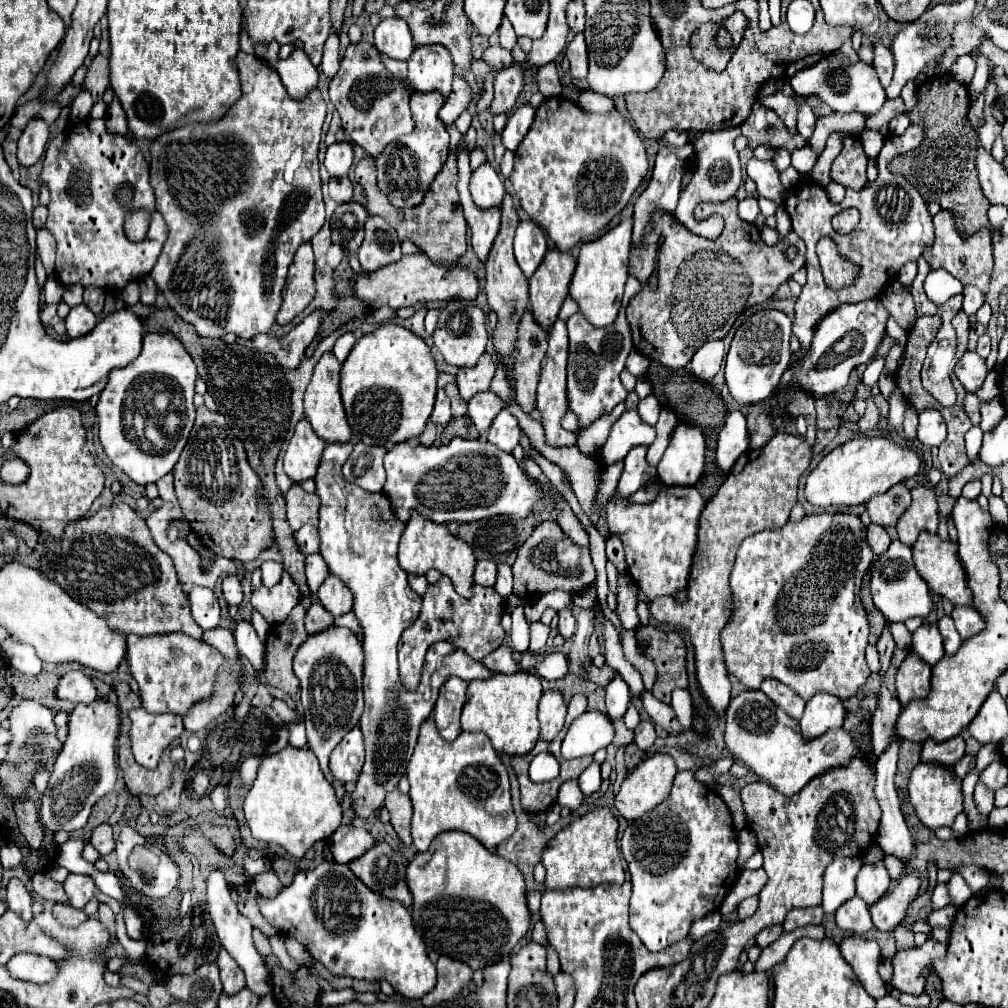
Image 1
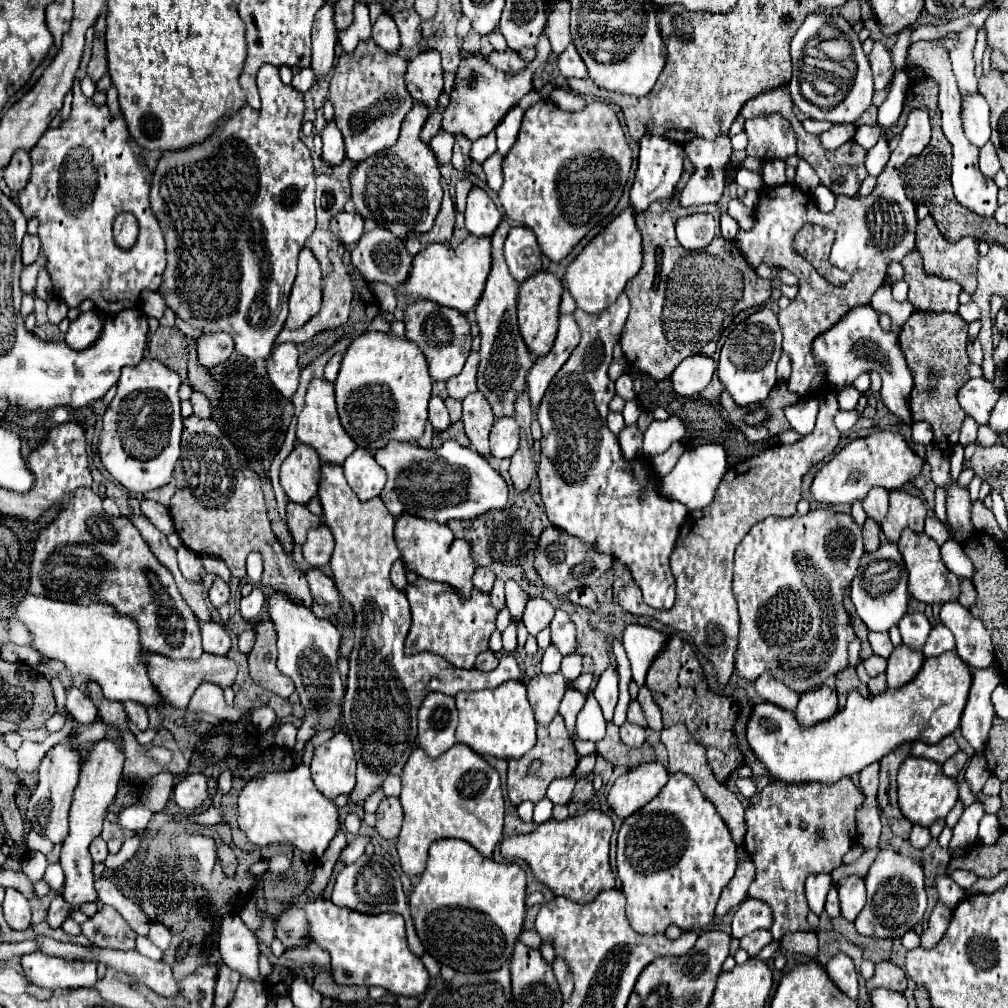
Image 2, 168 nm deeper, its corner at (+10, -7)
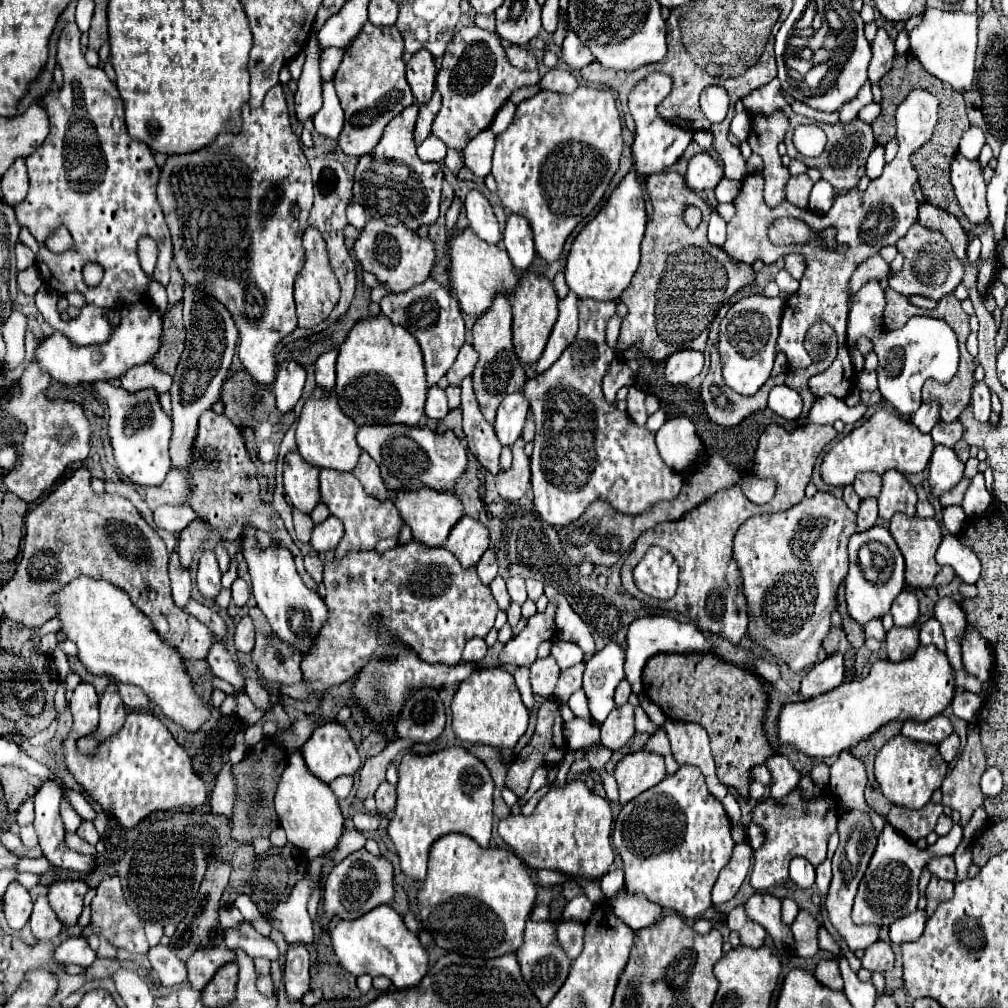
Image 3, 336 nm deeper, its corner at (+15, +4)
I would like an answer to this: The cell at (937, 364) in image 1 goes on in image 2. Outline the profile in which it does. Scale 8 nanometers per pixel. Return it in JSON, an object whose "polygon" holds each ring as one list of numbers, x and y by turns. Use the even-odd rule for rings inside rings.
{"polygon":[[909,252,901,260,905,268,905,282,909,284,909,302,925,312,957,312,961,286,955,280,929,276,923,268,921,254]]}

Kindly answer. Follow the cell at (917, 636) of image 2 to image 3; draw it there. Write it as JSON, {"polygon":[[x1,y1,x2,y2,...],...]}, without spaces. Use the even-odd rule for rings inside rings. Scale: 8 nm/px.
{"polygon":[[902,591,900,597,892,603,892,617,896,627,910,627,918,623,920,609,918,609,918,597,912,591]]}

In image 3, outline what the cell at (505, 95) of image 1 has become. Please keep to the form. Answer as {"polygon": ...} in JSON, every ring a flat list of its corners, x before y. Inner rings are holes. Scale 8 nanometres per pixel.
{"polygon":[[464,27,450,41,436,77,436,87,442,93,442,107,434,119,432,133,448,147,462,149,478,131,490,127,496,111,516,89,538,81,538,73,524,73,508,63,496,33,480,27]]}

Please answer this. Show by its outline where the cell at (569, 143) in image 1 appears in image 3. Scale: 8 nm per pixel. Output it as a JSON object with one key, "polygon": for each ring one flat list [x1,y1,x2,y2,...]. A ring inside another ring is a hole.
{"polygon":[[580,85,574,93,552,93,538,91,528,101,522,101,516,109,512,125,496,137,492,175,496,179,496,193,504,207,512,213,528,219,534,231,536,251,548,263,556,261,562,253,566,237,574,227,602,201,606,187,618,171,622,153,622,125,616,109,614,95,606,89]]}

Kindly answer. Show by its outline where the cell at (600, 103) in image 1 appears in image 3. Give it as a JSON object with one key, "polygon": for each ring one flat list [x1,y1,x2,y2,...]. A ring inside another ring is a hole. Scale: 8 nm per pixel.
{"polygon":[[550,69,542,81,540,81,540,89,546,89,546,91,556,91,556,93,572,93,574,89,578,87,578,81,576,77,566,71,566,69]]}

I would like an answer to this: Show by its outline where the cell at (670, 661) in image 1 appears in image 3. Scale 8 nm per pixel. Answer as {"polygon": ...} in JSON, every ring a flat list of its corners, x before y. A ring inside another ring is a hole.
{"polygon":[[660,653,646,663,642,683,646,697,652,699,668,719,700,723,708,731,712,757,716,763,716,775,720,783,734,785,742,797,748,797,748,783,750,783,748,769,754,765,762,765,770,755,774,755,762,731,766,693,762,685,756,681,756,677,736,665,722,663,714,653]]}

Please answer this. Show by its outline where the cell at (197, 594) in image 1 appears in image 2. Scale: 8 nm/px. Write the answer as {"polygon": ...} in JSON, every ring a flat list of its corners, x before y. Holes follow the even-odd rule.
{"polygon":[[201,622,201,636,203,636,203,650,215,656,227,656,231,650,231,638,219,622]]}

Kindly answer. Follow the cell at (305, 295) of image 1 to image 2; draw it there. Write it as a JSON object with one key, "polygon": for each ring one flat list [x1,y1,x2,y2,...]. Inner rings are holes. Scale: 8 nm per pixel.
{"polygon":[[309,248,299,254,299,272,289,296,289,318,285,328,297,330,319,314,323,300,323,276,317,258]]}

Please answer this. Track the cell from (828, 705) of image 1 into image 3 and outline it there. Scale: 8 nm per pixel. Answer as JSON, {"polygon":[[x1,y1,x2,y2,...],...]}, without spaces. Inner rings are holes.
{"polygon":[[834,653,828,659,816,663,802,679,798,695,806,701,818,697,822,693,832,691,834,687,844,683,844,661,842,653]]}

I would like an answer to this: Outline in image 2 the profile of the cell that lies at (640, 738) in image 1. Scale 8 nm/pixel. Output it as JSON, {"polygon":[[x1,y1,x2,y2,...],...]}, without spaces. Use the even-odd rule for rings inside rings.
{"polygon":[[625,722,619,728,619,738,627,746,643,746,643,742,645,742,645,730,641,726,637,726,637,724]]}

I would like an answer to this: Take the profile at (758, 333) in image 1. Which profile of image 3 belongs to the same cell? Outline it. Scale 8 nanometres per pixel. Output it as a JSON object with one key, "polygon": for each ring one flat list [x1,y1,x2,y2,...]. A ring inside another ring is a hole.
{"polygon":[[750,295,734,303,726,313,726,317,722,319,718,333,722,377,724,383,736,393,754,395,768,381,776,357,776,339,782,311,784,301,780,297,770,299,764,295]]}

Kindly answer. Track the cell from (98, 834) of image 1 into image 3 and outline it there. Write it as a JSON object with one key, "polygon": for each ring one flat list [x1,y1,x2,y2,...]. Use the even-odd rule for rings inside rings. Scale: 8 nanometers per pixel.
{"polygon":[[84,821,80,827,78,827,78,831,76,831,84,841,88,841,88,843,92,843,92,845,96,845,98,843,98,833,96,833,96,829,94,829,94,825,92,825,92,821]]}

